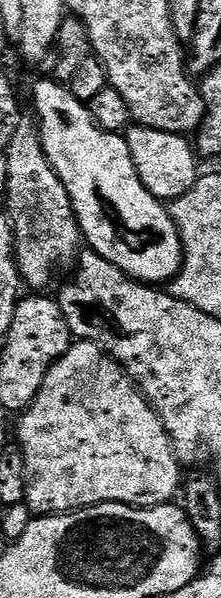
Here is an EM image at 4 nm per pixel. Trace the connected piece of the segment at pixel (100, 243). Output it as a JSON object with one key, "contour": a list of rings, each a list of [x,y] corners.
{"contour":[[[53,78],[41,80],[34,86],[33,108],[37,111],[35,120],[39,125],[43,150],[71,198],[84,243],[135,280],[150,286],[164,285],[164,280],[165,283],[171,282],[181,269],[181,236],[177,233],[172,211],[152,196],[140,181],[124,135],[104,132],[91,118],[88,107],[76,100],[64,83]]]}

